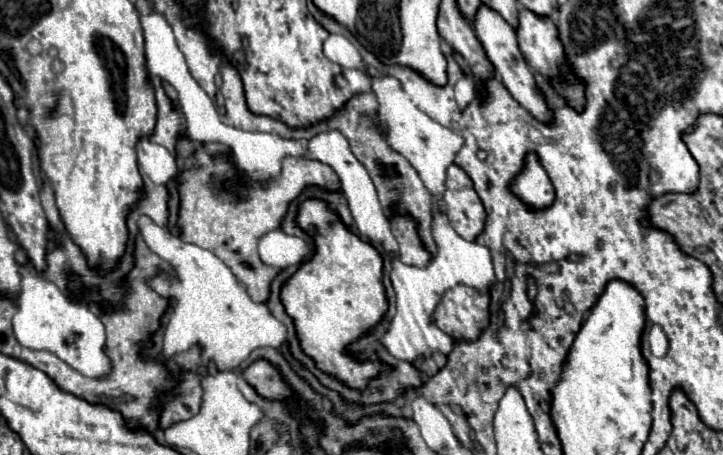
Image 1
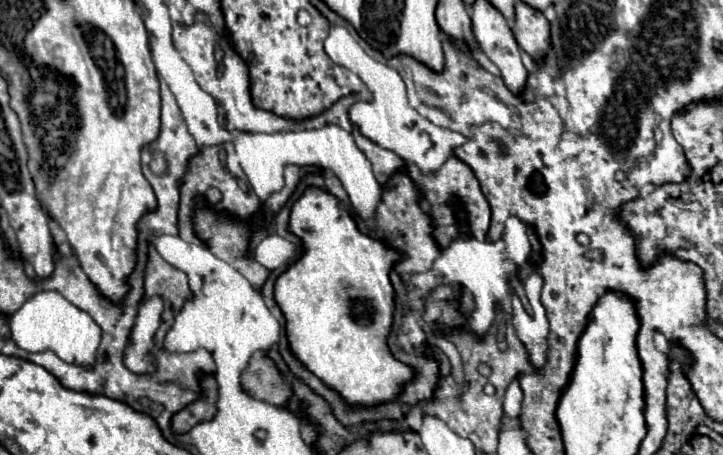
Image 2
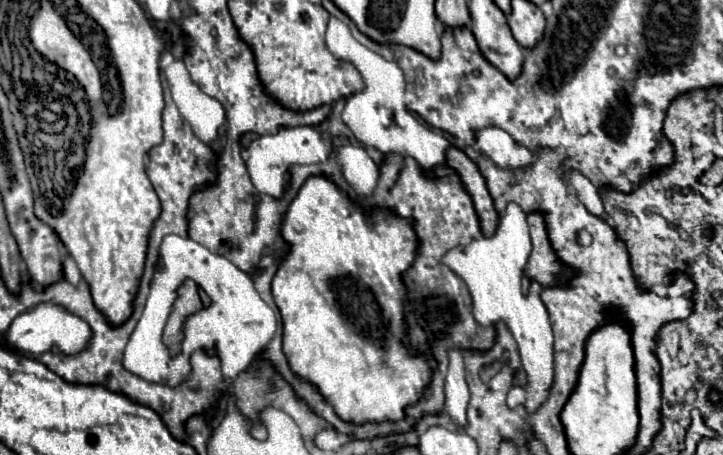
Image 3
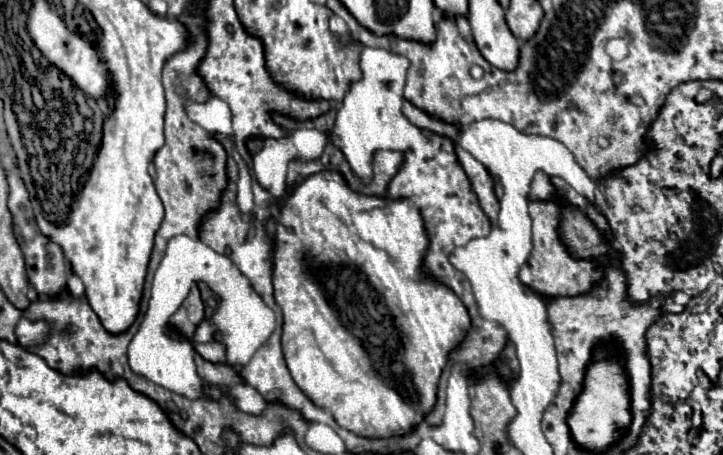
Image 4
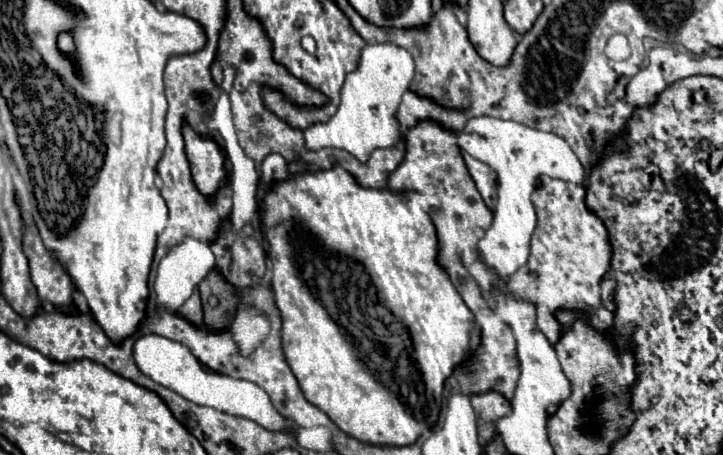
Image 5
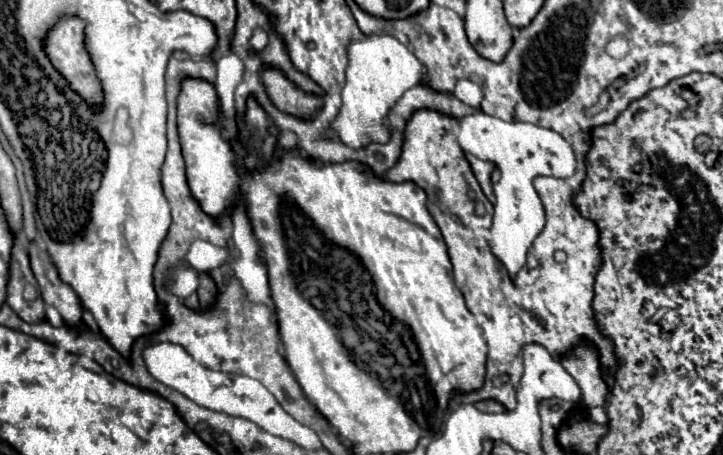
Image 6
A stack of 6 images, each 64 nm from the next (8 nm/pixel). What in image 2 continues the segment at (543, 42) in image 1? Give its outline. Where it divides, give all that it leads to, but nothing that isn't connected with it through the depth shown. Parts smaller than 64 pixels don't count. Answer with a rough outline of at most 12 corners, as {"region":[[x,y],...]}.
{"region":[[516,2],[512,32],[534,60],[548,48],[548,20]]}

